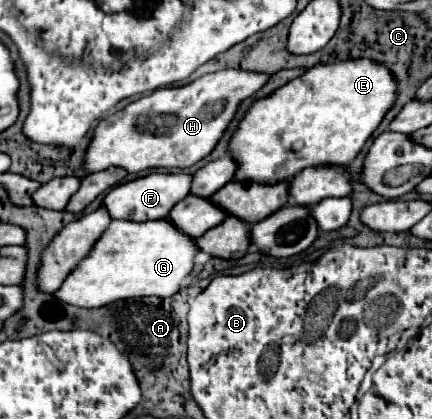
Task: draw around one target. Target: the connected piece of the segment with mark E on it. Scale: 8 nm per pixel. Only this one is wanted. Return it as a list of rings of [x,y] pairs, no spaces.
[[[347,59],[333,61],[319,67],[307,69],[301,77],[289,81],[273,95],[253,103],[247,115],[241,119],[239,129],[235,131],[229,153],[239,163],[235,179],[239,181],[259,181],[259,183],[275,183],[283,179],[293,179],[305,167],[315,167],[323,163],[349,165],[361,153],[363,145],[371,137],[371,133],[379,127],[387,111],[397,101],[397,77],[379,61],[371,59]]]

